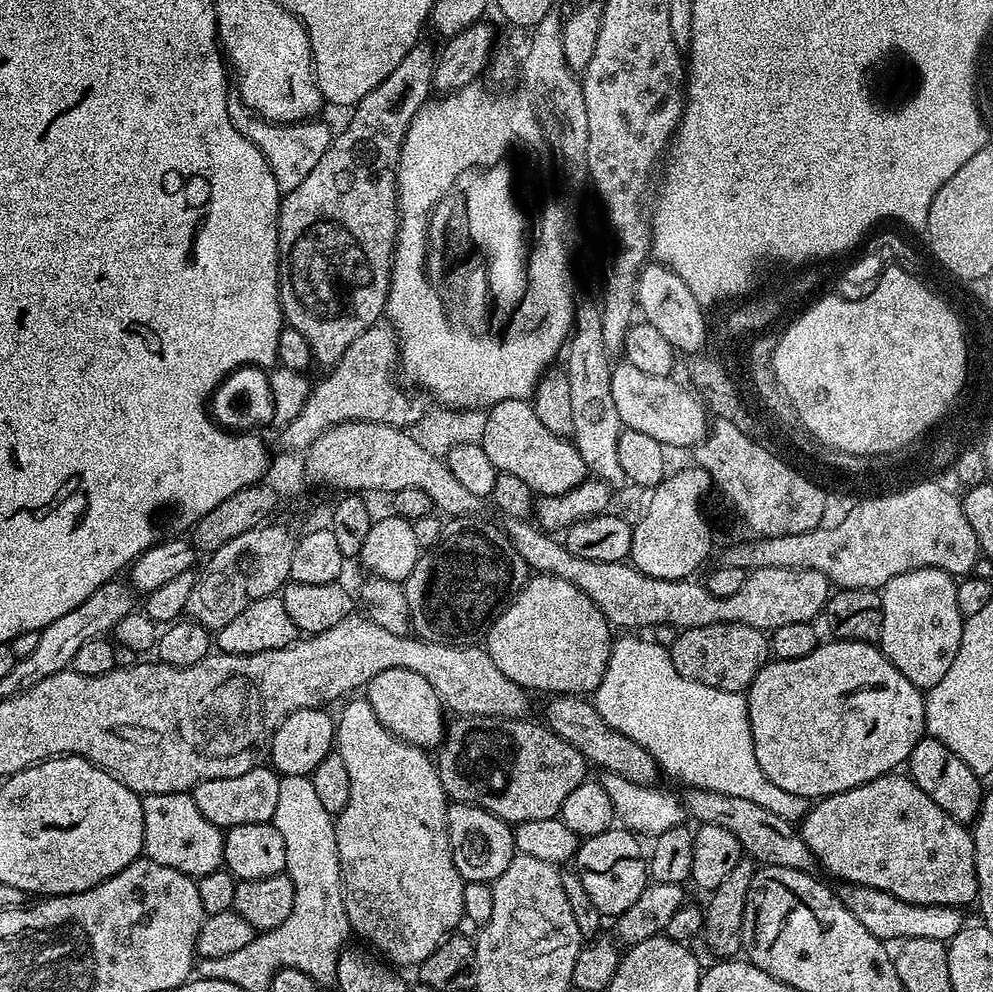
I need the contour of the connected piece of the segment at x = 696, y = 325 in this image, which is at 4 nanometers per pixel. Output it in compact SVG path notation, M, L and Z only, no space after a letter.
M648 262L641 267L636 283L636 306L639 315L650 326L655 326L677 353L696 354L703 349L700 347L707 340L709 343L710 326L708 330L708 324L704 321L705 309L698 302L698 298L690 294L690 286L686 286L686 282L682 282L682 278L678 278L678 274L674 274L674 270L670 270L664 264Z

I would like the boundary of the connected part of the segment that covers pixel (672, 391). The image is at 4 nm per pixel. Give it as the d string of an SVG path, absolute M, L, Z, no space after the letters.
M620 362L612 369L612 393L614 406L618 406L618 418L624 428L639 430L654 438L665 449L695 449L710 431L710 416L695 391L675 384L672 376L642 374L634 365Z

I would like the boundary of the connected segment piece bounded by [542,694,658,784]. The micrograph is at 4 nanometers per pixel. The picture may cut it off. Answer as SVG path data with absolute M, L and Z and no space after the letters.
M556 694L549 700L552 701L544 708L543 723L551 732L558 734L558 738L570 742L574 750L581 752L589 765L597 764L600 768L608 768L604 770L636 784L655 781L652 779L658 773L656 759L645 748L638 746L638 742L626 738L626 734L614 730L614 726L606 723L591 699L580 694Z

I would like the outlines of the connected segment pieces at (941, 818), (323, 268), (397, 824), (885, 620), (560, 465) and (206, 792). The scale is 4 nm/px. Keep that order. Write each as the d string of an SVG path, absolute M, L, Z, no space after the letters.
M907 774L879 776L862 786L817 799L809 807L798 831L806 846L816 856L816 863L844 884L861 884L874 890L886 890L902 902L922 906L950 906L963 909L977 899L976 855L972 833L959 824L934 798L930 798Z
M417 42L406 54L406 58L402 58L402 62L398 62L398 66L394 66L394 70L390 70L387 78L377 88L370 90L370 94L366 94L366 98L362 98L355 104L351 109L352 121L341 132L337 131L333 135L332 145L328 147L326 154L322 154L318 166L314 166L314 170L310 170L310 174L306 174L302 186L294 186L294 190L283 193L280 201L280 213L278 214L280 311L284 313L287 327L298 330L298 334L302 334L302 338L306 338L306 342L310 342L312 359L317 365L333 366L336 364L342 358L342 354L346 353L346 348L350 346L350 342L354 342L360 334L373 327L384 316L384 307L392 277L392 253L396 250L396 231L400 228L400 209L396 194L396 167L400 161L400 147L406 138L410 122L414 122L414 118L420 113L420 109L428 103L434 92L432 79L436 69L437 53L434 48L432 52L431 46L424 43Z
M367 698L351 700L349 699L347 701L349 704L341 710L340 720L338 716L335 721L336 738L334 741L334 750L342 758L342 762L346 766L346 775L350 777L350 798L346 798L346 806L334 816L338 858L340 859L340 878L344 881L344 905L348 915L348 927L355 935L357 932L362 939L369 940L377 948L375 951L385 961L391 962L393 965L412 964L412 966L419 966L423 960L430 958L430 954L434 954L437 946L459 929L456 927L462 924L464 920L462 890L466 881L458 874L458 866L454 866L452 861L452 847L448 837L448 806L450 801L444 792L440 775L436 773L433 757L425 749L418 748L415 744L407 744L405 740L399 740L393 732L386 730L386 726L382 726L382 722L378 722L378 714L374 714Z
M937 568L898 574L880 592L882 634L878 647L899 672L921 690L938 686L954 663L966 617L958 610L957 581Z
M503 400L491 405L487 413L479 444L486 450L486 458L494 462L497 473L515 474L540 496L566 494L589 479L588 467L582 462L582 454L575 444L571 439L546 430L542 418L538 418L528 400Z
M261 766L246 770L246 774L234 774L234 778L210 778L191 789L190 794L205 818L221 830L227 830L234 826L271 822L278 806L279 785L280 776L271 767Z

